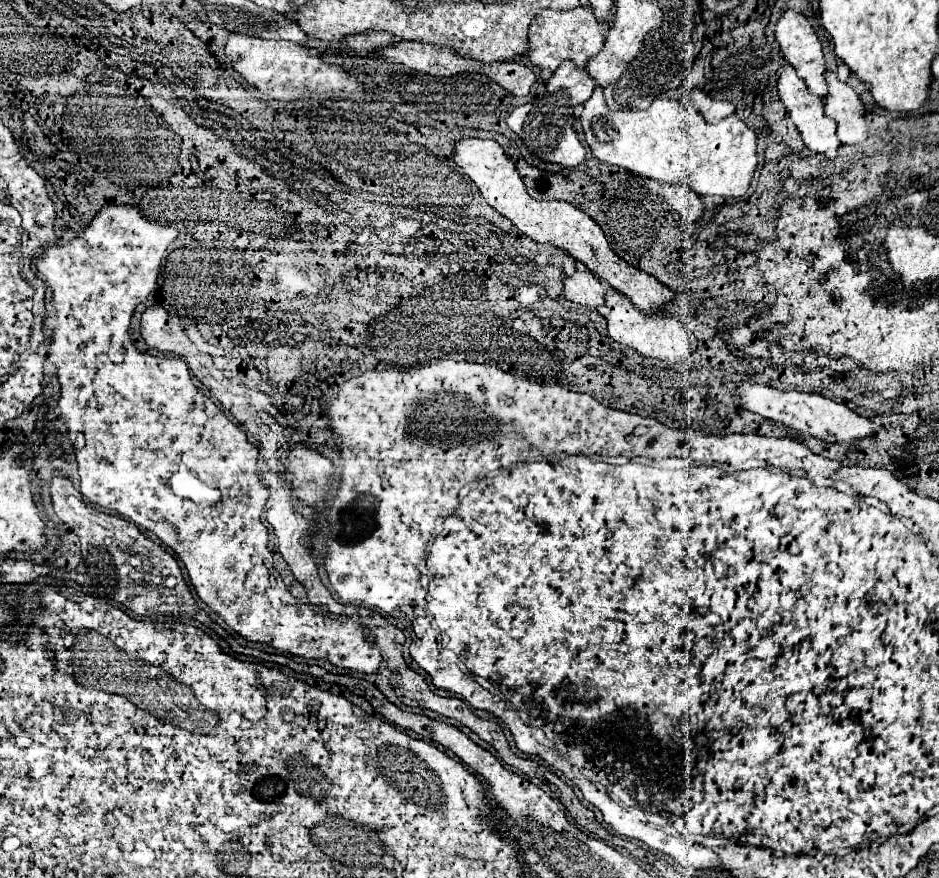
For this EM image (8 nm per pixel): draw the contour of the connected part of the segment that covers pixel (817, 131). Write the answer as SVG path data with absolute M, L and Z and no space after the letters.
M791 64L781 66L781 70L777 72L777 90L779 90L779 100L785 104L789 116L795 122L797 130L801 132L801 138L807 144L807 148L811 148L813 152L823 152L827 158L835 158L837 156L837 146L841 144L841 140L835 134L835 120L825 116L823 100L819 96L813 96L807 90L807 86L795 74L795 68Z

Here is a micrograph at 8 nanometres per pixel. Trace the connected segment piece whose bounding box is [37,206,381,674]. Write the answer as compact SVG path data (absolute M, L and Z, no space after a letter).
M105 206L89 224L89 228L79 234L75 240L67 242L65 246L59 248L47 248L41 258L37 260L37 270L39 274L43 274L46 285L53 292L53 300L51 306L55 310L55 318L53 320L53 328L51 328L51 344L49 344L49 358L53 360L53 364L57 366L57 378L61 384L61 398L57 402L57 408L61 412L61 420L67 424L67 434L69 440L73 444L73 454L75 454L75 462L78 464L78 473L81 476L81 494L93 502L99 504L101 508L113 510L117 514L121 514L123 518L135 522L141 528L149 528L163 544L171 546L173 552L183 560L191 584L195 586L199 598L211 608L215 610L237 634L245 636L247 640L253 642L265 642L271 644L273 648L281 650L281 652L289 652L289 654L297 654L297 656L305 656L305 658L327 658L331 660L331 664L335 666L343 666L343 668L351 668L351 670L359 670L359 672L377 672L379 662L381 662L381 654L379 650L367 642L363 628L353 622L353 620L345 620L339 622L337 618L329 618L321 612L311 610L307 604L303 604L301 600L297 600L283 584L281 576L277 574L277 570L273 568L273 556L267 548L269 544L269 532L265 528L265 524L261 522L261 512L263 506L267 502L267 490L261 486L259 476L257 476L257 454L259 450L247 440L245 432L235 426L221 410L219 406L207 398L205 394L201 394L197 390L197 386L191 380L189 368L187 364L173 356L173 358L159 358L159 356L149 356L149 354L141 354L129 336L129 322L133 316L133 308L145 300L153 290L155 290L155 282L159 276L159 266L161 266L161 258L165 254L165 250L169 248L169 244L177 238L179 230L173 226L161 226L153 220L145 220L141 216L141 212L133 206Z

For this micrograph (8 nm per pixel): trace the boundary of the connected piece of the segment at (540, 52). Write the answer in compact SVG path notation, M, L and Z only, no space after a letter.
M581 6L575 10L543 10L529 28L531 50L527 58L541 70L555 70L563 60L573 60L579 68L585 68L589 58L603 48L607 30L609 24L599 22L589 6Z

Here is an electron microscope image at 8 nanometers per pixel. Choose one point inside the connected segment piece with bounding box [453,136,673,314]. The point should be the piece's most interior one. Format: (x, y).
(482, 159)

